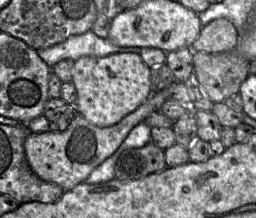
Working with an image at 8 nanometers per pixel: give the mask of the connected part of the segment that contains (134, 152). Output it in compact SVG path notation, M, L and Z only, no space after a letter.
M152 141L140 148L124 150L115 164L115 178L121 181L138 180L166 167L164 150Z

